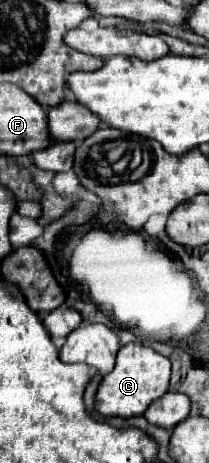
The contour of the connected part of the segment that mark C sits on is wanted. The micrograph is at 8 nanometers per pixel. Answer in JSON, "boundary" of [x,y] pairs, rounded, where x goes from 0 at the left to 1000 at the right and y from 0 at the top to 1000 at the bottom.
{"boundary":[[[603,743],[574,752],[555,790],[526,808],[498,812],[459,847],[459,886],[488,898],[679,898],[699,881],[813,847],[813,778],[708,747]]]}

